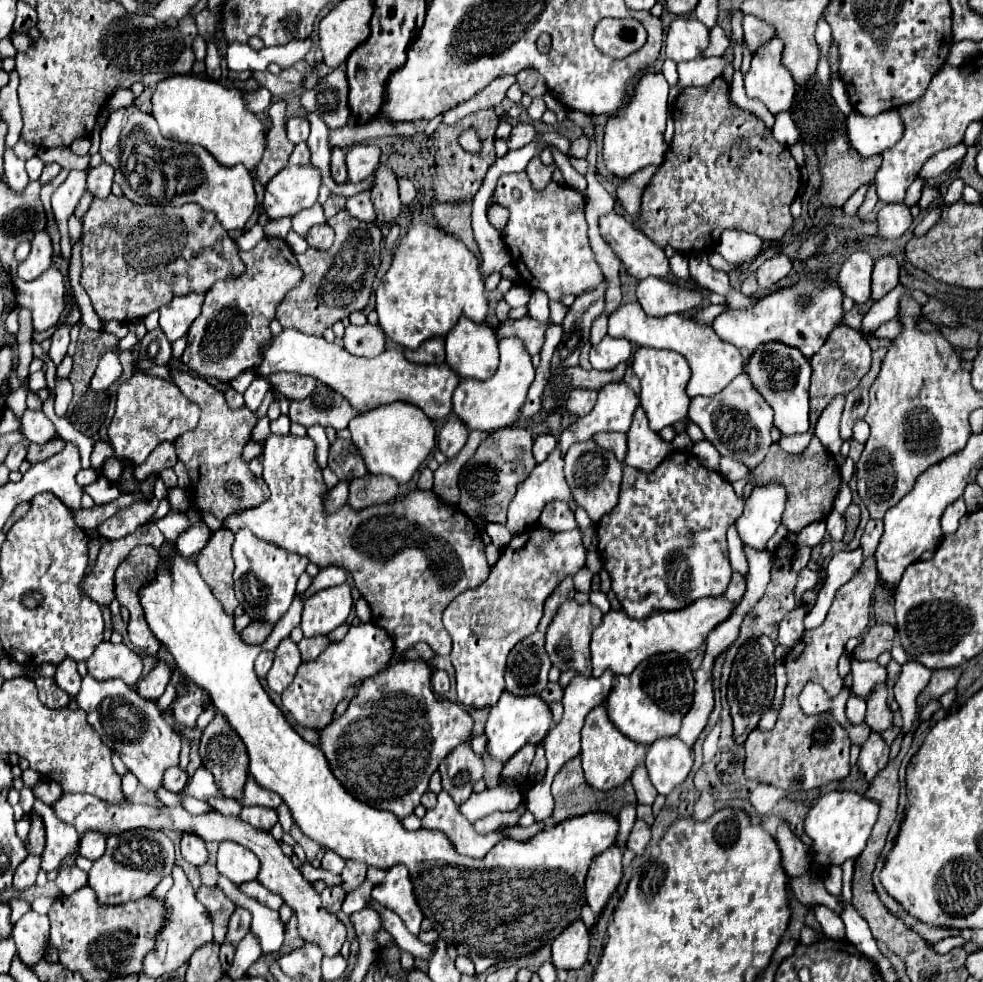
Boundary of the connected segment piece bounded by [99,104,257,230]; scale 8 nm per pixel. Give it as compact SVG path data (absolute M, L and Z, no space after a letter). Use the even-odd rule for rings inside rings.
M127 106L121 108L117 112L113 112L101 132L101 150L99 150L101 158L105 164L113 166L115 170L115 182L121 186L123 196L129 198L131 202L137 204L157 204L157 206L183 206L183 204L199 204L201 208L213 212L217 216L217 220L221 222L221 226L225 230L243 230L245 222L251 218L253 210L255 210L255 190L253 190L253 182L251 182L251 174L245 166L237 164L237 166L221 166L215 160L211 160L207 156L205 150L201 150L201 146L193 146L193 144L173 144L171 140L165 140L159 134L157 122L153 120L151 114L141 112L137 106ZM145 146L153 146L153 158L149 158L145 154Z

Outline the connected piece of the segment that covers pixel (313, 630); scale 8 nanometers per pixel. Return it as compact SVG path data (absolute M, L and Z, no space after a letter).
M347 584L333 586L321 592L315 592L305 600L301 630L305 638L327 636L337 626L345 624L353 608L351 588Z

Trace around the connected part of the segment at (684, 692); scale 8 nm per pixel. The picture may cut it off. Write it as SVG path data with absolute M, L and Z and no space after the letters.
M667 652L643 660L629 676L615 676L607 696L607 712L621 734L637 744L653 744L663 736L677 736L681 720L693 704L693 672L685 656Z

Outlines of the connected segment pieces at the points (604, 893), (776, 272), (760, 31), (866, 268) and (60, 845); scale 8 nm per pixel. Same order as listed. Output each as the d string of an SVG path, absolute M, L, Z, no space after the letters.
M613 844L601 856L597 856L597 860L593 860L593 868L589 868L585 900L595 916L601 914L603 906L621 882L621 856L621 848Z
M789 256L767 258L755 272L757 284L761 288L771 288L773 284L777 284L781 278L785 278L791 272L791 264L793 264L793 260Z
M749 14L743 16L743 42L751 54L757 52L771 38L773 38L773 28L769 28L769 24L761 24L761 20Z
M853 252L837 274L837 286L843 296L855 304L863 304L871 296L871 270L873 258L867 252Z
M35 800L33 810L37 816L41 816L43 824L45 824L45 834L47 834L47 846L41 858L41 868L45 872L51 872L59 866L59 862L67 856L77 852L77 832L75 828L69 828L67 824L63 824L61 820L57 820L53 816L53 812L49 812L49 806L43 804L41 800Z

